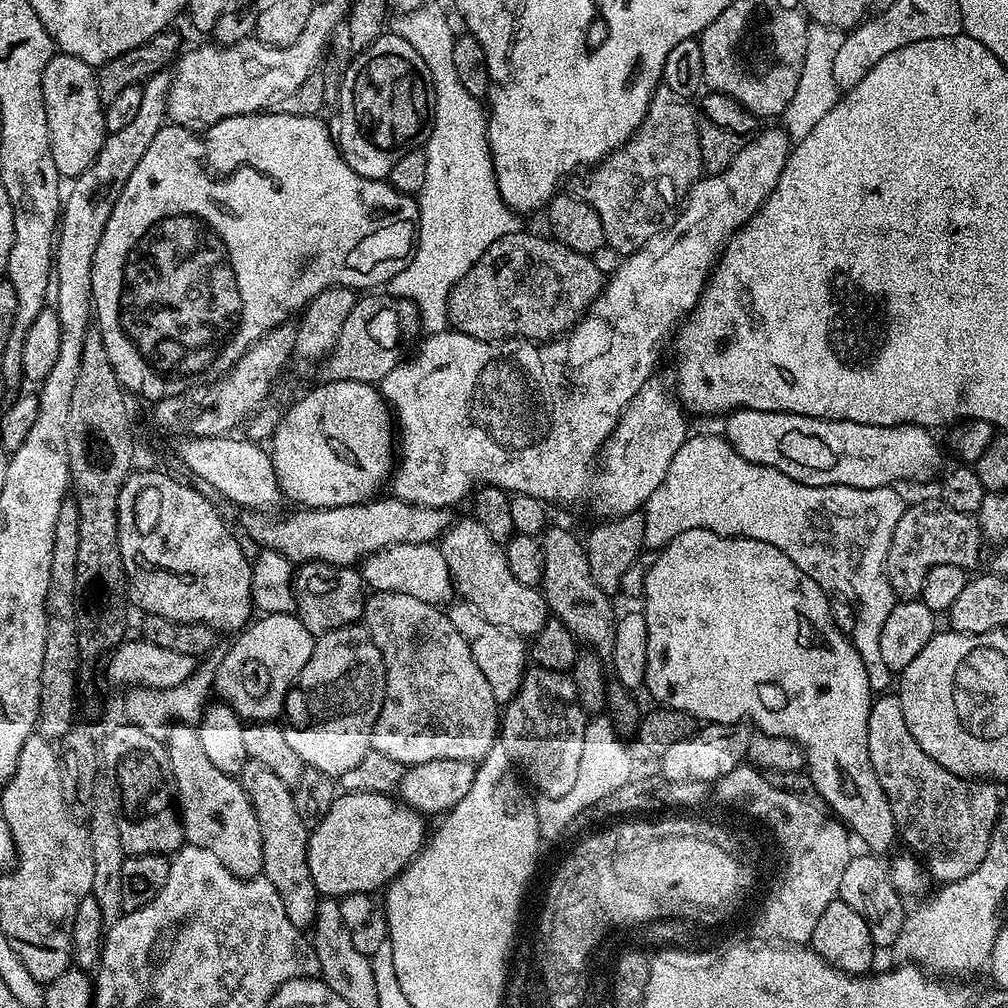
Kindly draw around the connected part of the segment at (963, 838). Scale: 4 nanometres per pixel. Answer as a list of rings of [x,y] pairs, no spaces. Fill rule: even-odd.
[[[880,694],[872,701],[870,722],[868,723],[868,749],[870,762],[874,766],[874,774],[878,774],[878,782],[890,802],[890,810],[894,814],[894,822],[901,841],[909,844],[927,875],[940,884],[949,884],[955,880],[966,878],[986,858],[986,850],[992,841],[992,831],[1002,815],[1000,809],[1000,792],[995,783],[986,780],[966,780],[958,774],[950,774],[946,766],[938,766],[918,742],[914,742],[914,734],[910,734],[910,726],[906,726],[906,718],[902,714],[900,697],[896,694]]]

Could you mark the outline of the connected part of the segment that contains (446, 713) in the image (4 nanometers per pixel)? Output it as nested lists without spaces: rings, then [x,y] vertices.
[[[372,592],[364,601],[362,623],[371,634],[373,642],[378,646],[384,659],[384,704],[374,722],[371,751],[386,754],[386,758],[394,758],[394,762],[402,762],[405,766],[435,760],[471,760],[473,762],[483,760],[484,755],[492,749],[492,745],[497,743],[501,713],[498,711],[494,694],[490,690],[490,682],[486,682],[486,674],[478,670],[478,662],[474,662],[474,654],[470,654],[470,646],[466,646],[466,638],[462,638],[462,634],[454,630],[447,611],[441,610],[437,605],[422,602],[418,598],[410,598],[410,594]]]

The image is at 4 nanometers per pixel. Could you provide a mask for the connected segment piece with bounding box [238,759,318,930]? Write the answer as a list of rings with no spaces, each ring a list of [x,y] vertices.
[[[248,759],[238,779],[248,792],[258,826],[262,830],[262,875],[270,881],[274,890],[278,890],[278,898],[282,898],[282,907],[286,909],[286,918],[290,918],[294,926],[311,929],[312,919],[316,916],[318,893],[314,878],[310,878],[308,865],[310,828],[302,822],[302,818],[298,818],[298,806],[294,806],[292,788],[257,760]]]

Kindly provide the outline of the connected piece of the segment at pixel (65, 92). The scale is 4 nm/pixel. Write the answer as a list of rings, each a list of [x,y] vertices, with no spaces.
[[[65,52],[53,54],[50,62],[46,62],[46,70],[42,70],[42,102],[46,106],[50,150],[61,177],[80,176],[82,170],[98,158],[98,150],[102,150],[108,137],[109,131],[104,121],[106,106],[100,101],[96,78],[93,65]]]

